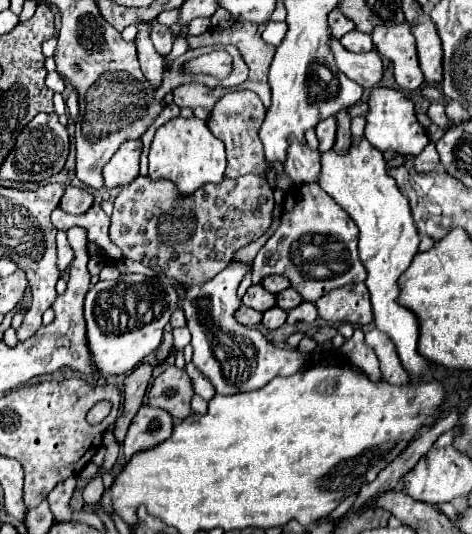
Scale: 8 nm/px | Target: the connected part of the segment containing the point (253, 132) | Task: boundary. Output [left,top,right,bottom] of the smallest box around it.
[207,90,269,178]

